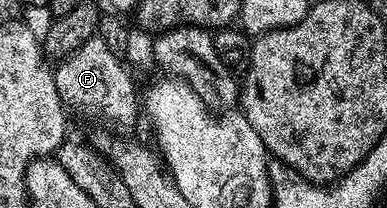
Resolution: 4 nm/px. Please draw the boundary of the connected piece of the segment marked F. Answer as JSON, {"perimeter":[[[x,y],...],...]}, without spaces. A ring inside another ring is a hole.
{"perimeter":[[[98,35],[81,43],[81,47],[62,58],[61,63],[54,66],[53,72],[59,97],[64,106],[72,110],[80,109],[83,113],[92,113],[95,117],[127,125],[134,119],[135,112],[141,109],[140,100],[138,103],[135,99],[135,85],[131,82],[132,70],[105,47]]]}

